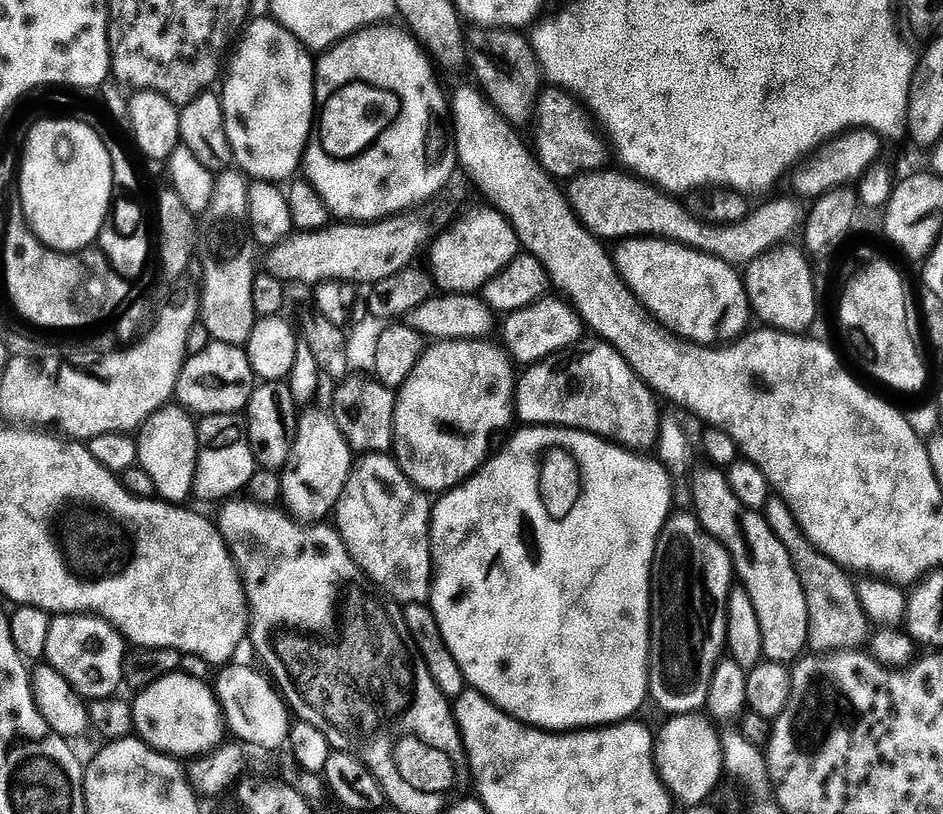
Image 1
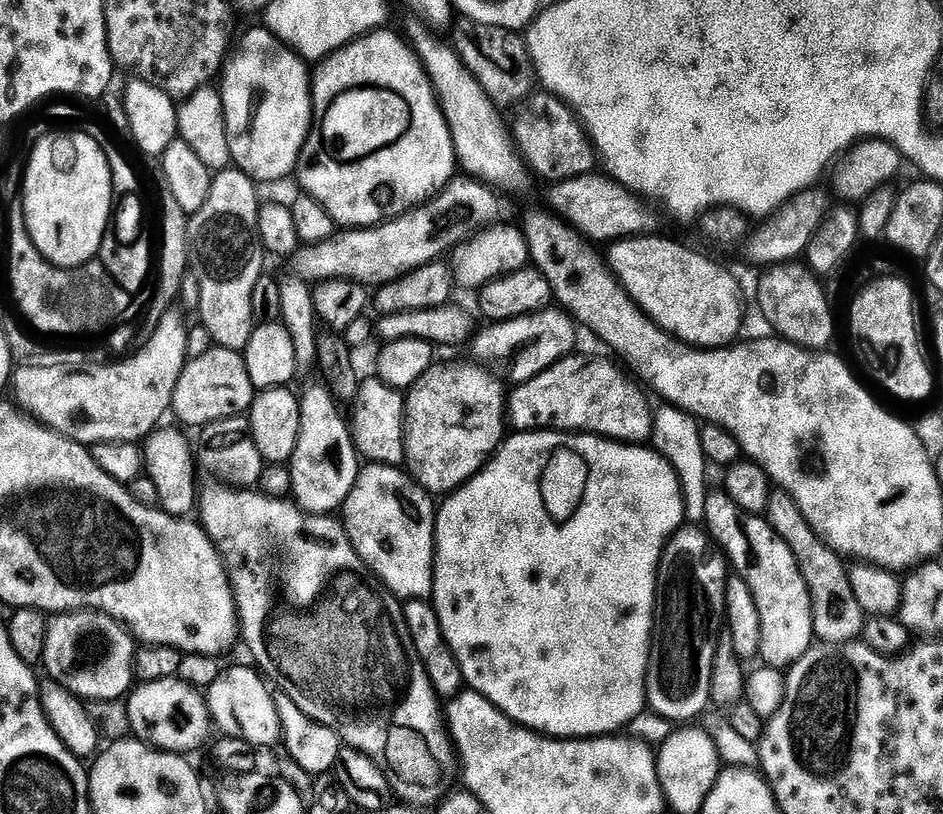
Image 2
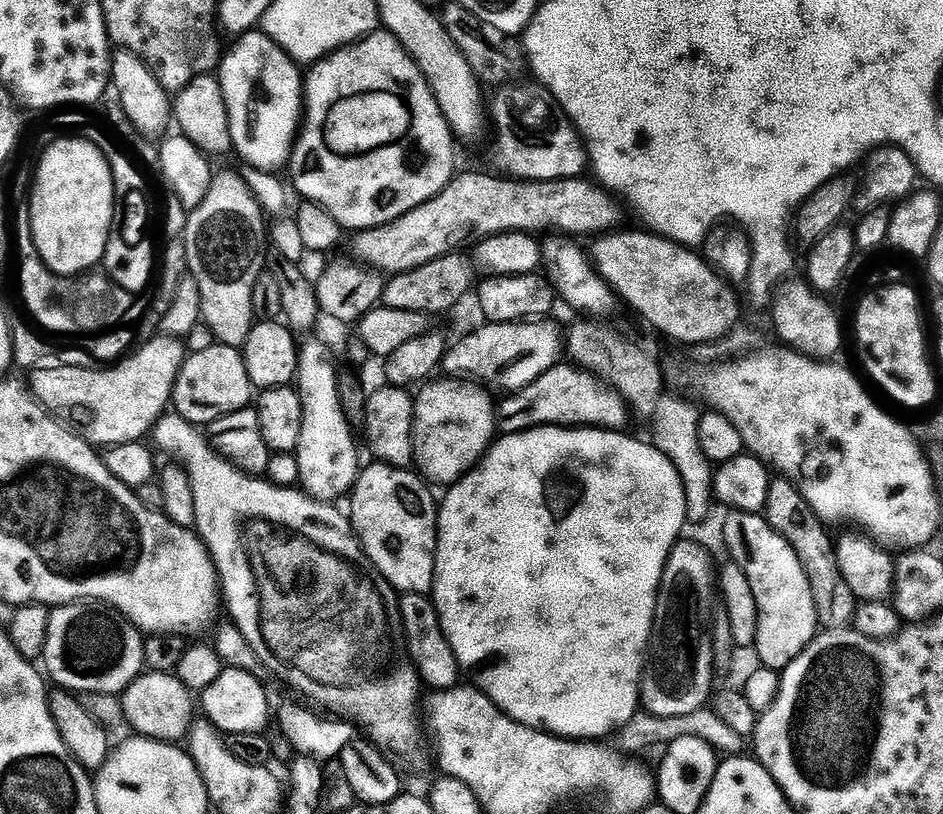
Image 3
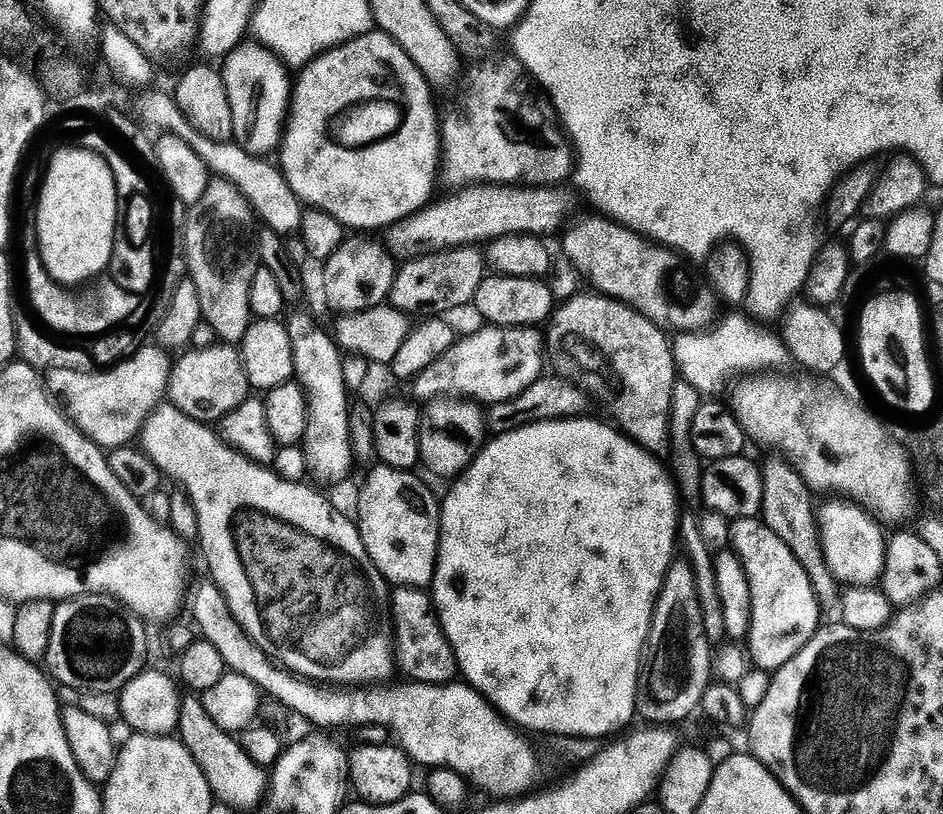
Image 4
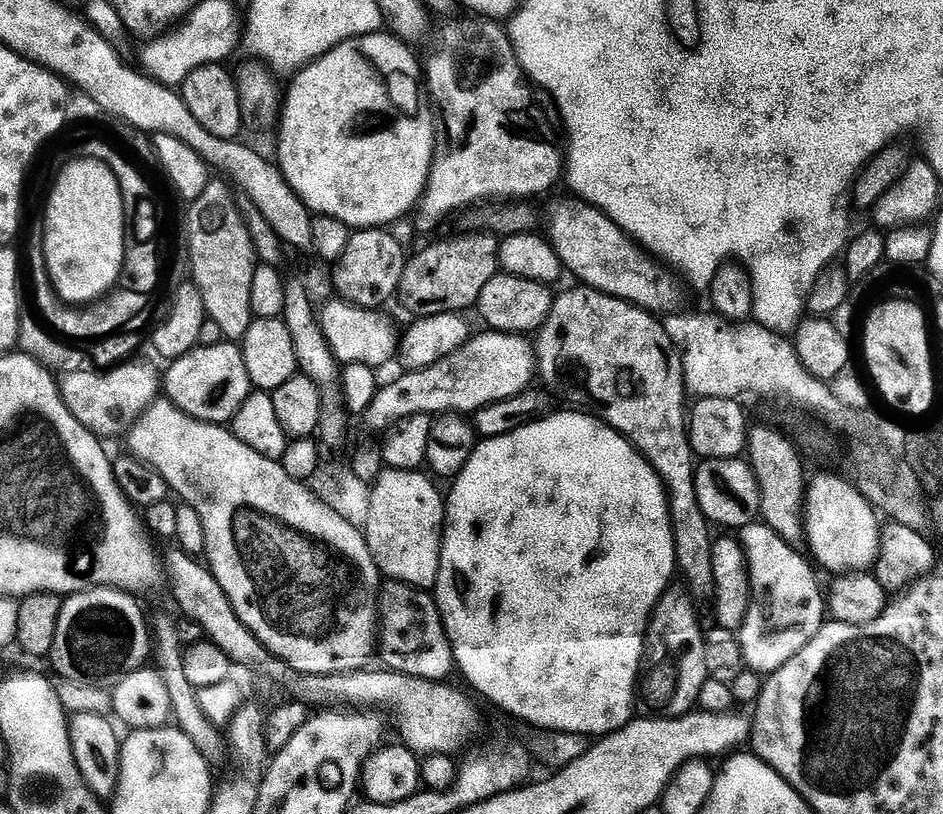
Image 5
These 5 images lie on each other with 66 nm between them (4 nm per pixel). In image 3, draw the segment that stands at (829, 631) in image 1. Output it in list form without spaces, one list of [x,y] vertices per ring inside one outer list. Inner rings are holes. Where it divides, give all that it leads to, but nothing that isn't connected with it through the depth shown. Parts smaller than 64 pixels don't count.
[[[776,479],[768,485],[763,515],[768,525],[778,534],[782,534],[786,542],[790,542],[790,550],[798,554],[798,562],[802,562],[802,570],[806,570],[806,578],[814,594],[814,606],[819,623],[825,629],[849,627],[855,615],[858,599],[850,590],[846,578],[842,578],[840,567],[836,562],[833,537],[828,537],[828,532],[824,529],[827,528],[825,521],[821,520],[816,511],[808,505],[799,488],[791,480]]]

